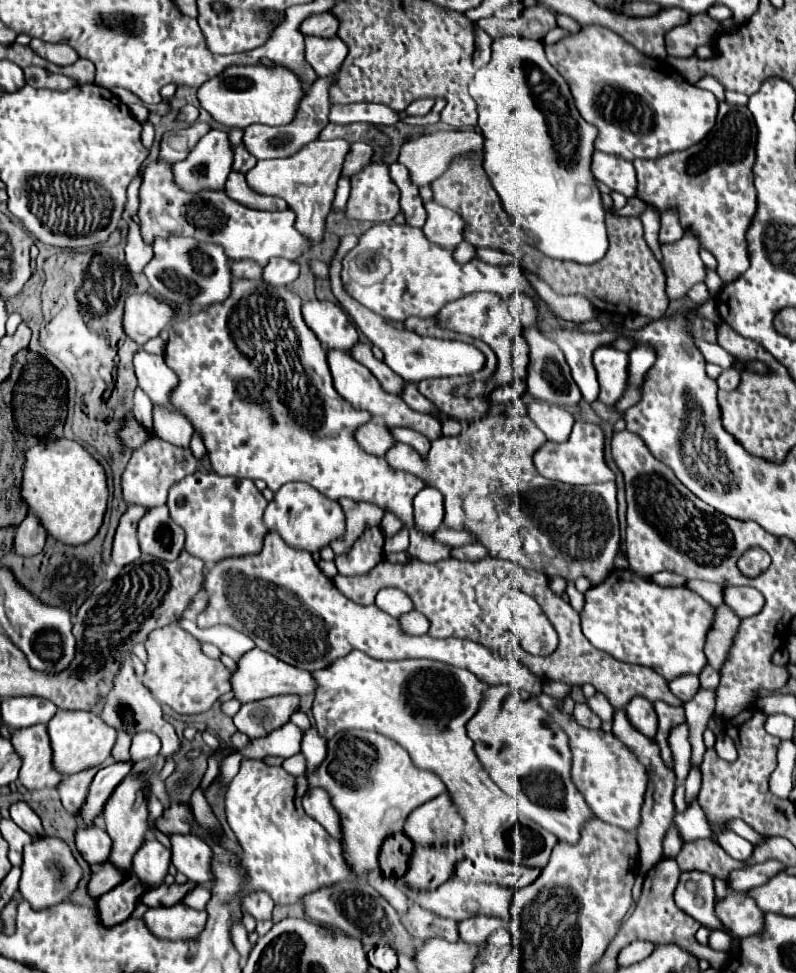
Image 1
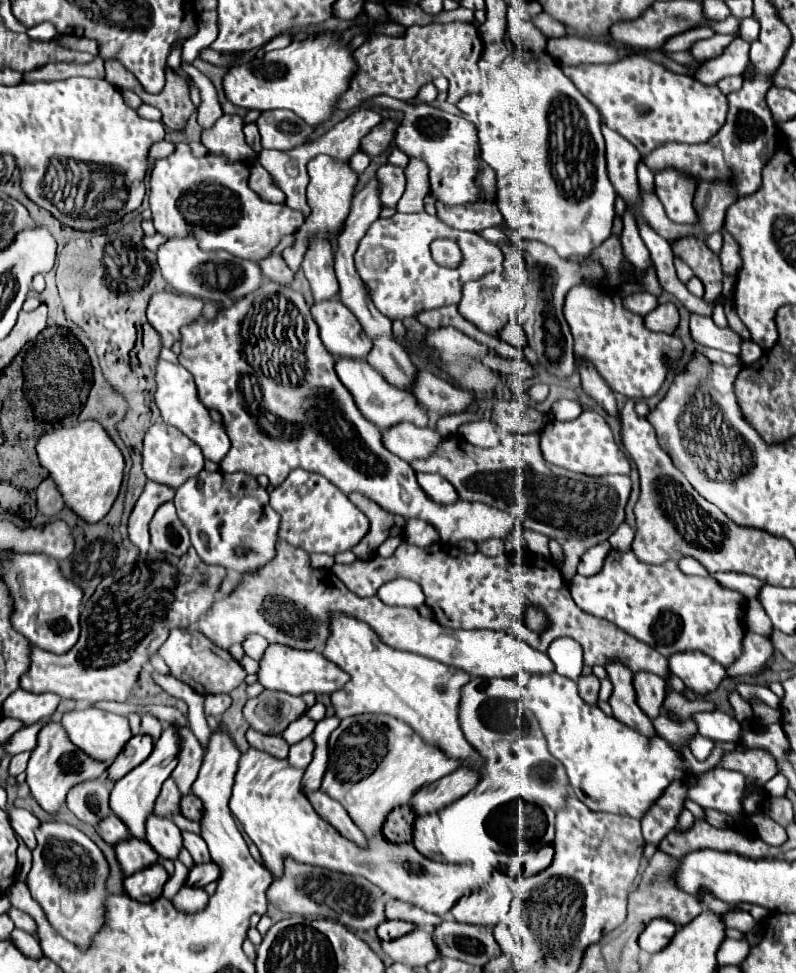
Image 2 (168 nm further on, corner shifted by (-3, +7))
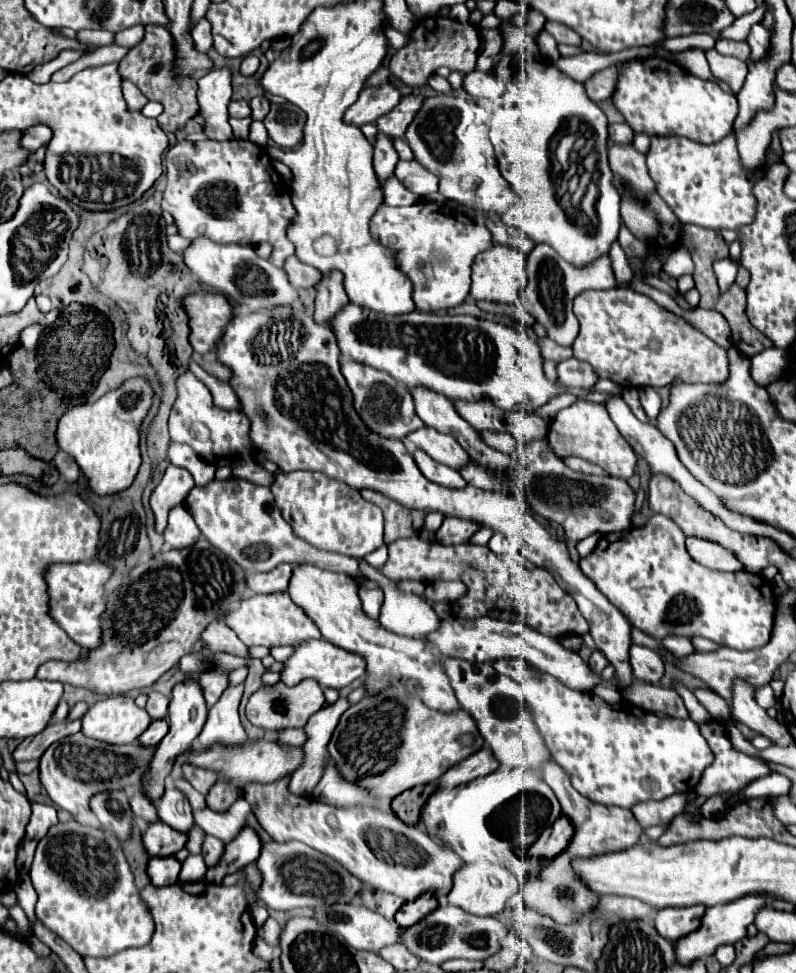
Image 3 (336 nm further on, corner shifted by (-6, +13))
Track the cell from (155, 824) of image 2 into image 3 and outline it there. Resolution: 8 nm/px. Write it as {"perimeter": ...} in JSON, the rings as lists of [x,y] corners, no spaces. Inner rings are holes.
{"perimeter":[[[167,788],[165,794],[155,804],[159,820],[171,826],[173,830],[187,834],[193,826],[193,812],[189,802],[183,798],[183,794],[175,788]]]}

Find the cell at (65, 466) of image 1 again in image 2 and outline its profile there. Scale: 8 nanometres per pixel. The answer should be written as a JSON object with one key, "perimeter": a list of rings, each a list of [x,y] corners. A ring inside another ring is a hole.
{"perimeter":[[[88,419],[66,428],[52,430],[40,436],[36,452],[40,464],[56,480],[56,486],[62,492],[66,506],[72,508],[80,518],[94,524],[110,512],[122,486],[126,460],[100,422]]]}

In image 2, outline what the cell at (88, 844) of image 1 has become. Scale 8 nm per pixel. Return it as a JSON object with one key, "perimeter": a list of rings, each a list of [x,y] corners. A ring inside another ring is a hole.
{"perimeter":[[[114,812],[106,820],[102,820],[102,824],[98,826],[98,834],[108,844],[118,844],[118,842],[130,838],[130,832],[128,832],[126,824],[122,824],[122,820],[118,820],[118,816],[114,816]]]}

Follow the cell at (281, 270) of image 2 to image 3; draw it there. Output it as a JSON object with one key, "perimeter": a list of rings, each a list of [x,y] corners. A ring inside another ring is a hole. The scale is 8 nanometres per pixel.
{"perimeter":[[[289,256],[283,264],[283,270],[289,278],[289,282],[295,288],[313,288],[315,282],[321,278],[321,272],[309,264],[299,262],[295,256]]]}

